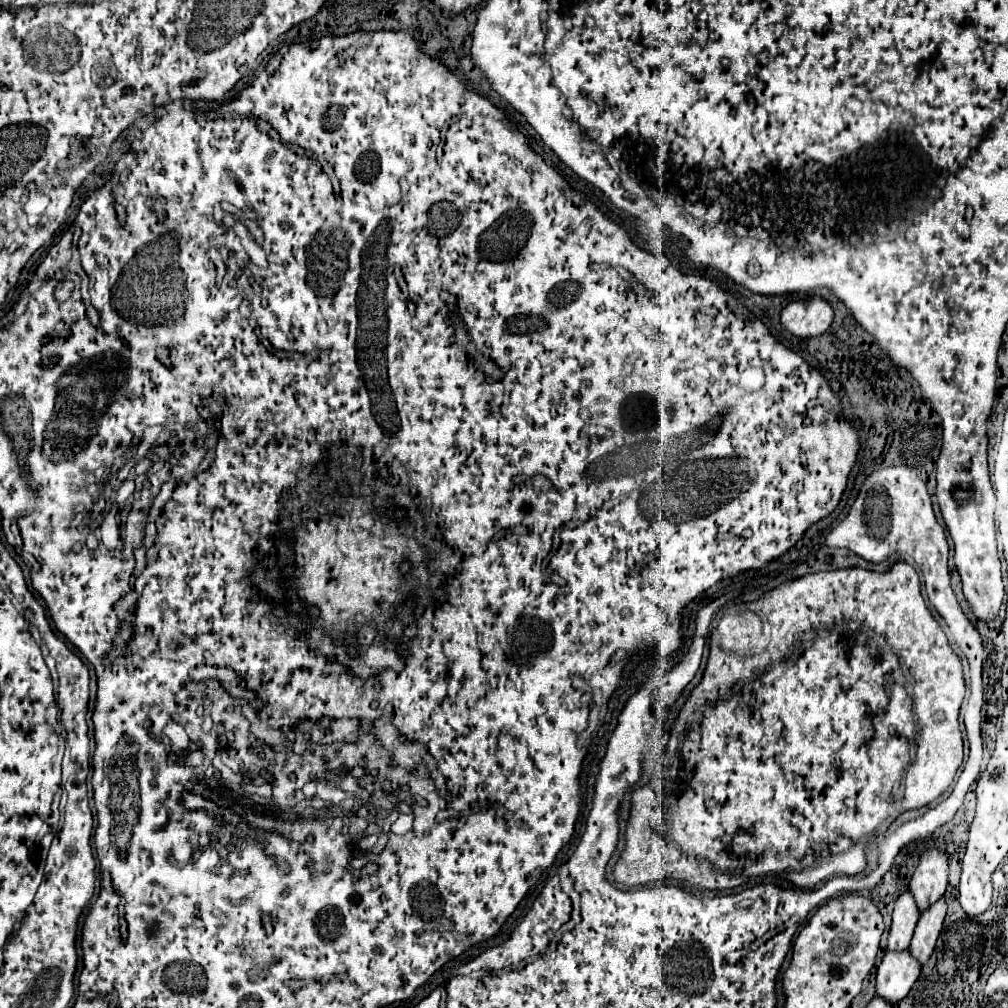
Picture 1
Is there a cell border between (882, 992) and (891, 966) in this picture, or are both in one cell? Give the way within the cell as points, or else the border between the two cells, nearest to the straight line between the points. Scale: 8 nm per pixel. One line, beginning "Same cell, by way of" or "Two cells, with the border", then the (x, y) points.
Same cell, by way of (891, 986)

